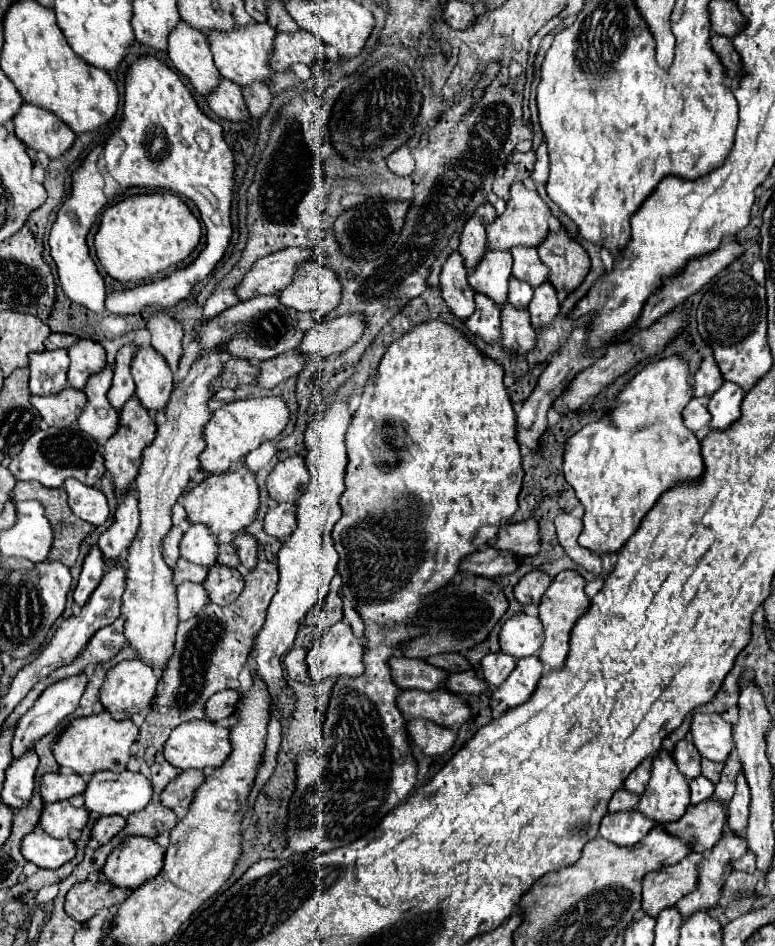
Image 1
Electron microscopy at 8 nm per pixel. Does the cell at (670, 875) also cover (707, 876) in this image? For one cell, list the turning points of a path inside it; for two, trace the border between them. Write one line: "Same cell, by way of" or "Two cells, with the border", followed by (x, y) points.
Two cells, with the border (676, 905), (678, 900), (681, 900), (688, 892), (691, 892), (691, 889), (695, 889), (695, 885), (698, 885), (697, 867), (703, 860), (703, 854)

